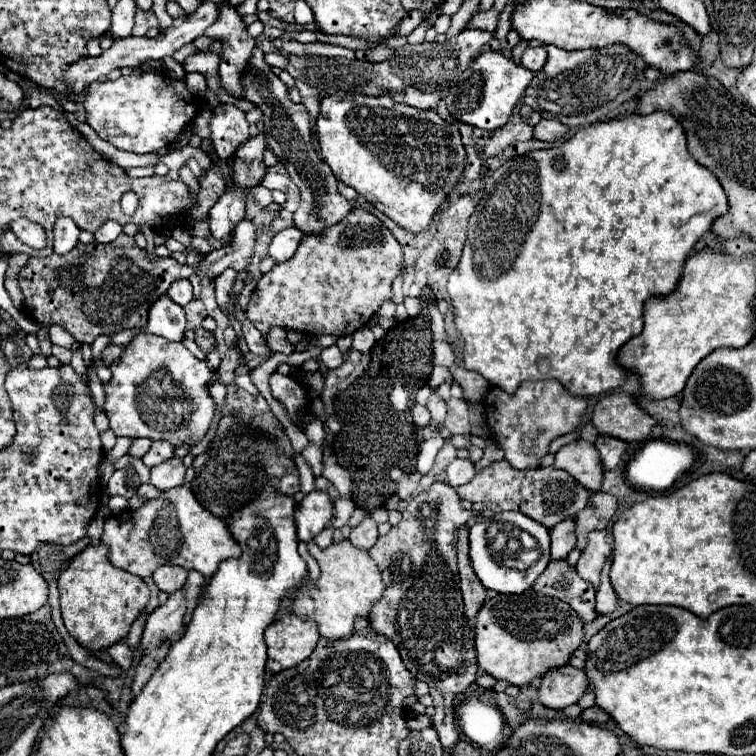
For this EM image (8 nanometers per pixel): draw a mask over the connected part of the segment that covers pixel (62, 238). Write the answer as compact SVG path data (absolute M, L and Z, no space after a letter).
M60 217L54 223L54 253L64 255L70 253L70 249L74 249L78 245L78 235L80 229L76 227L74 221Z

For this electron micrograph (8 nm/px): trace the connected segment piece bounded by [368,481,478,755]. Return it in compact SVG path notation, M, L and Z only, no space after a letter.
M434 481L408 503L402 521L370 549L370 557L382 571L386 593L374 603L368 619L376 633L382 633L396 643L412 677L430 687L434 699L432 705L436 709L432 727L436 729L446 755L454 751L458 741L454 699L476 681L478 673L474 635L464 615L456 565L458 527L468 523L470 517L472 511L466 511L460 505L456 489L444 481Z

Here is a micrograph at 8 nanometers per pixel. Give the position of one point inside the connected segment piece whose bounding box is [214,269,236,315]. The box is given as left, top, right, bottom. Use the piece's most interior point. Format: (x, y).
(223, 282)

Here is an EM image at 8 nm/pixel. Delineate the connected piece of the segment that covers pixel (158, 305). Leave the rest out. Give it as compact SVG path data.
M168 295L160 297L148 313L146 333L166 337L168 341L182 341L186 331L186 315L180 305L176 305Z

